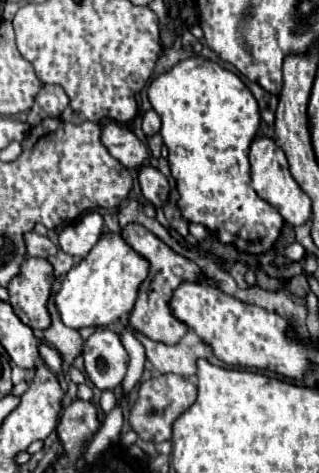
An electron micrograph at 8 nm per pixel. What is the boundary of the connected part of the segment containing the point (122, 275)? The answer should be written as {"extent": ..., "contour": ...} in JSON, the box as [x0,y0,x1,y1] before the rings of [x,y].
{"extent":[55,233,149,329],"contour":[[[119,233],[113,237],[101,237],[101,241],[83,257],[63,279],[59,293],[55,293],[55,307],[61,315],[61,321],[71,329],[81,327],[107,327],[115,323],[121,315],[129,315],[137,287],[147,277],[149,265],[139,253],[135,253]]]}

